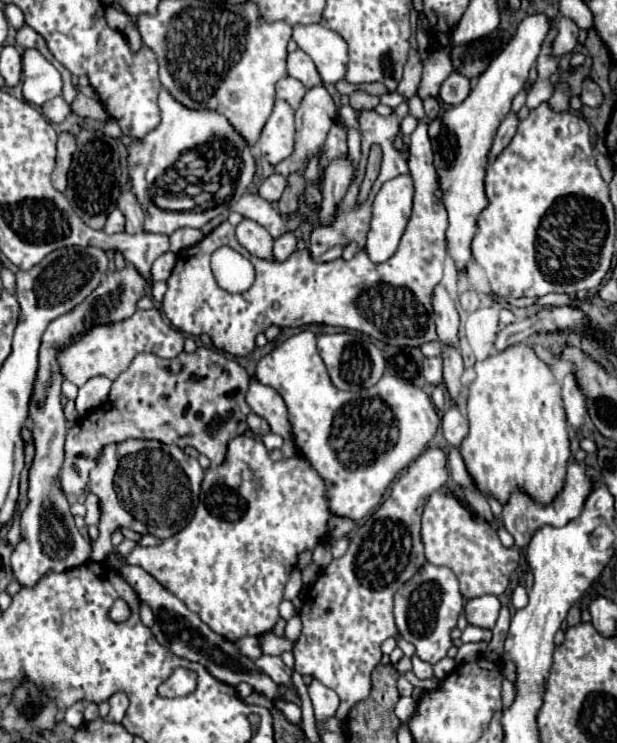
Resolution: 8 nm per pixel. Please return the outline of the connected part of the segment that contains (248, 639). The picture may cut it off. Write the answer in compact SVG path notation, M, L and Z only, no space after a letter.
M245 636L245 638L241 638L239 642L235 642L237 644L237 648L239 648L239 652L241 654L245 654L247 658L259 658L261 654L263 654L263 650L261 650L261 644L259 644L259 638L253 638L253 636Z

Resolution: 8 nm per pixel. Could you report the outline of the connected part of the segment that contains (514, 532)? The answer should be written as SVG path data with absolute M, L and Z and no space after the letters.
M571 462L567 466L567 478L565 478L565 486L563 490L553 498L553 502L549 504L541 504L533 498L529 498L529 494L525 494L523 490L515 490L509 500L503 504L503 524L505 524L505 530L515 538L515 544L517 548L523 548L529 544L531 536L535 534L535 530L539 530L541 526L545 524L551 524L551 526L565 526L569 520L577 518L583 510L583 502L585 498L589 496L591 492L591 482L585 474L585 468L581 464L575 464Z

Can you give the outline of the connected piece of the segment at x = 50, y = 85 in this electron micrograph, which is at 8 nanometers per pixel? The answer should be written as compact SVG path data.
M25 50L23 54L23 96L29 104L41 106L49 98L61 96L63 80L57 68L41 56L39 50Z

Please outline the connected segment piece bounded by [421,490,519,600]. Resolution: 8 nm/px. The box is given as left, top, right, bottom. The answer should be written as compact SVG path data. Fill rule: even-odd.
M441 490L433 492L425 504L421 538L425 544L427 562L453 570L461 584L461 594L467 600L485 594L501 596L519 564L517 548L505 548L497 532L485 520L473 518L473 514L455 496Z

